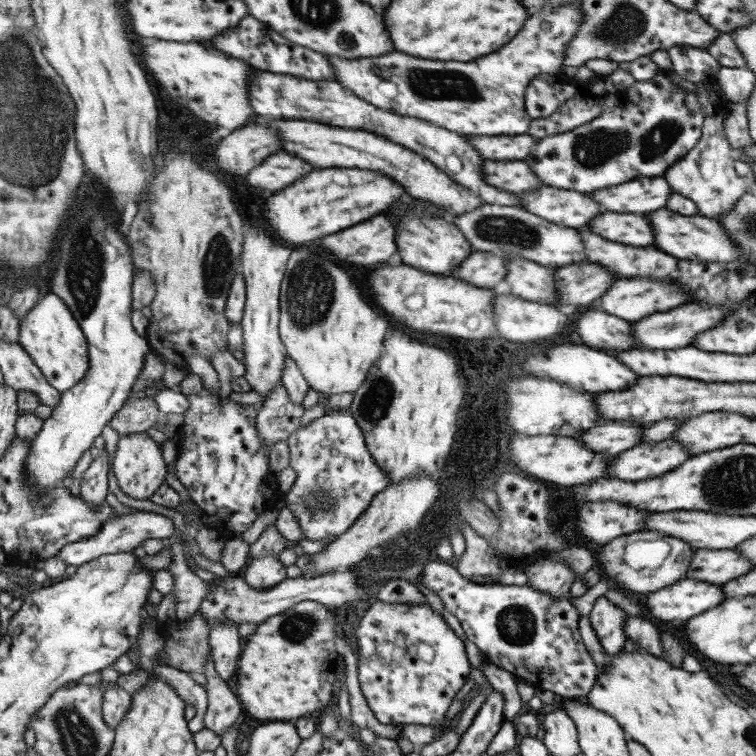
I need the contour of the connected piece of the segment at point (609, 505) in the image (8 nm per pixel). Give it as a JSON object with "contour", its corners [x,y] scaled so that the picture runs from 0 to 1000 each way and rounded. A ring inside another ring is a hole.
{"contour":[[[776,664],[765,671],[766,709],[778,717],[802,721],[824,706],[851,696],[858,675],[832,672],[816,664]]]}

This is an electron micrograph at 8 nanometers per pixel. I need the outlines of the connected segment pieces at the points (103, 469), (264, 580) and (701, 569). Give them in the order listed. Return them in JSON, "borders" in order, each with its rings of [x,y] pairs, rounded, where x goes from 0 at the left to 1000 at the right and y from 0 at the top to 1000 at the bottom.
{"borders":[[[[139,594],[126,598],[124,607],[111,624],[106,639],[106,655],[124,669],[142,664],[144,651],[144,601]]],[[[349,735],[332,741],[319,759],[340,780],[366,775],[380,765],[380,749],[372,746],[366,735]]],[[[919,728],[911,749],[909,765],[954,774],[996,753],[970,728]]]]}

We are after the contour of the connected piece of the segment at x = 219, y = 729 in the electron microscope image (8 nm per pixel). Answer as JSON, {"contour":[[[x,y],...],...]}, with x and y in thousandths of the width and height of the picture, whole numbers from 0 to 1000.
{"contour":[[[276,857],[274,876],[271,896],[276,931],[270,954],[274,964],[295,974],[311,958],[311,952],[319,947],[321,934],[319,934],[320,929],[310,914],[308,903],[300,902],[290,894],[279,857]]]}

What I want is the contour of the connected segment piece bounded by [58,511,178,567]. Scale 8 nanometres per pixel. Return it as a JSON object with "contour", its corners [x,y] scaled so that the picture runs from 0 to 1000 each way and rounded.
{"contour":[[[198,676],[172,677],[168,681],[156,681],[146,685],[131,706],[116,713],[86,721],[77,737],[91,749],[110,749],[114,743],[124,742],[138,733],[157,733],[159,730],[176,730],[184,728],[184,722],[193,714],[209,712],[221,714],[224,710],[235,708],[231,693],[226,685]]]}

